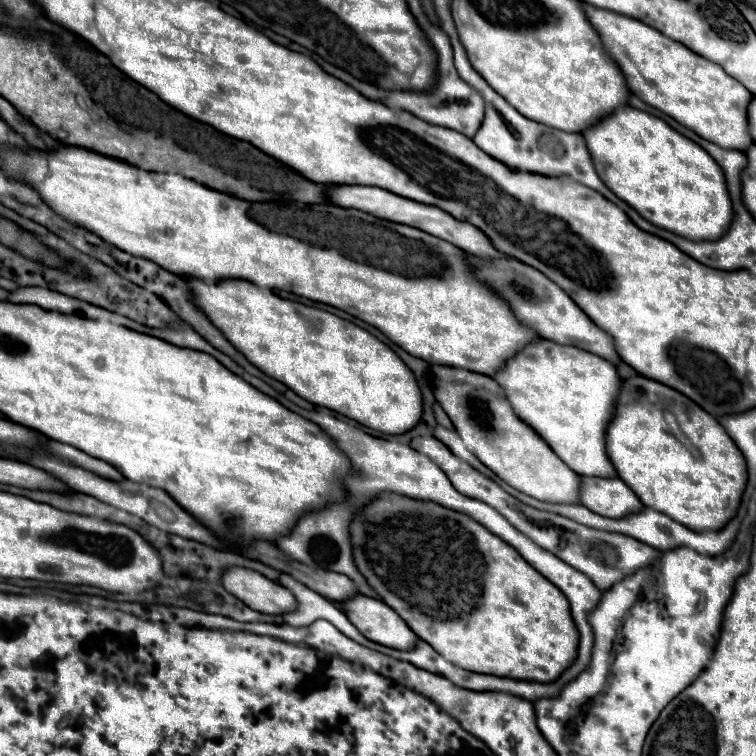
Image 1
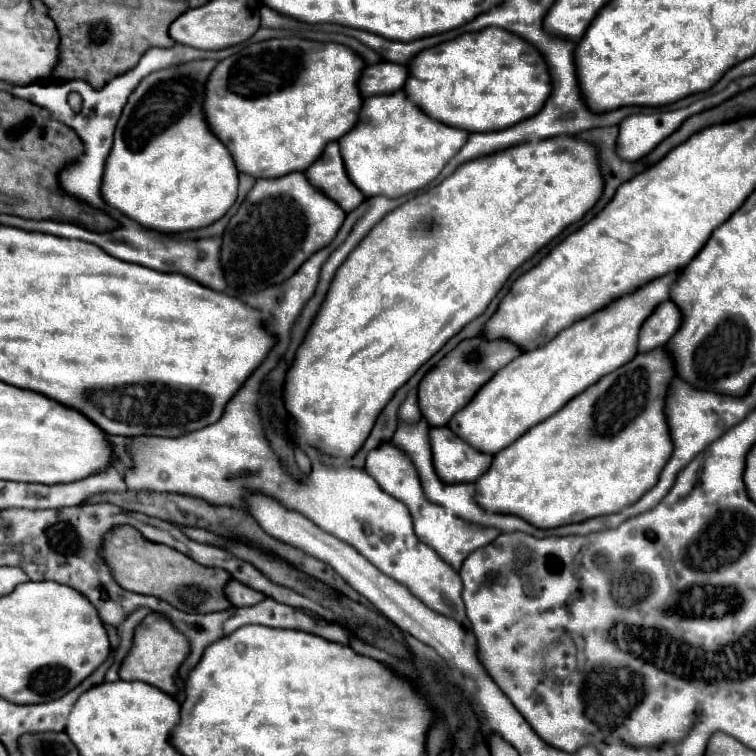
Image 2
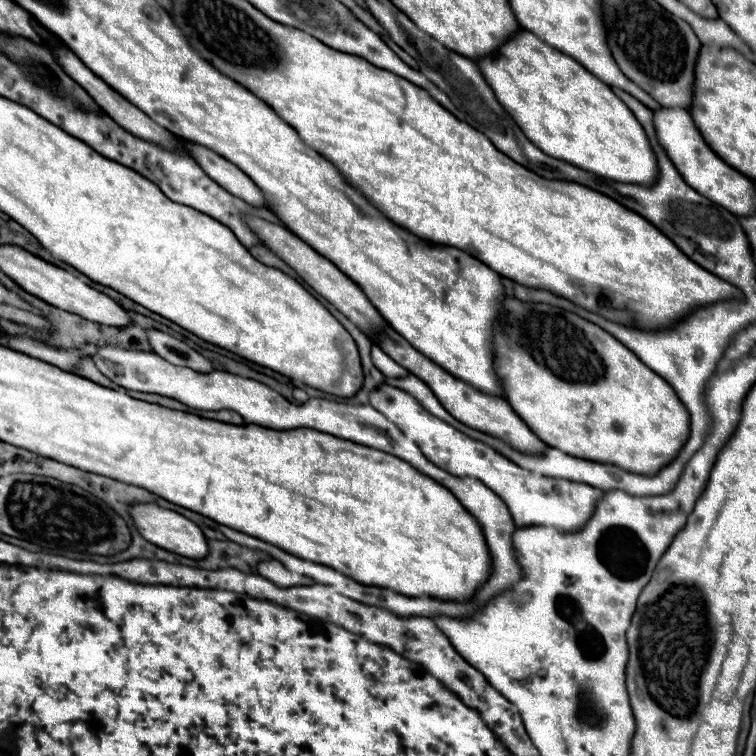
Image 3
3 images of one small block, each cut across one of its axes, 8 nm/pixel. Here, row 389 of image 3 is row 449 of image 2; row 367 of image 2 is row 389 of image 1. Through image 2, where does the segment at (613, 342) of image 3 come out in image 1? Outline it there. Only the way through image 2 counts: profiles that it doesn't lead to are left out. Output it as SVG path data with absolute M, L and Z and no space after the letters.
M644 376L622 382L616 414L608 426L608 456L618 470L618 478L638 494L644 506L656 508L658 512L672 516L672 520L696 532L722 530L728 520L734 518L748 484L748 466L744 454L726 436L716 418L712 418L684 394Z

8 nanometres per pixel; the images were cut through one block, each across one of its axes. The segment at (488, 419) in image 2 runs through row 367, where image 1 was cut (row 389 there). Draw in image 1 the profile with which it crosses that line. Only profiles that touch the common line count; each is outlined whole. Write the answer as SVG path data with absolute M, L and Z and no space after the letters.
M540 340L528 344L508 360L504 372L492 376L506 392L514 412L528 422L550 448L578 474L596 478L616 478L618 472L606 452L606 428L616 412L616 392L620 376L616 368L574 346Z

